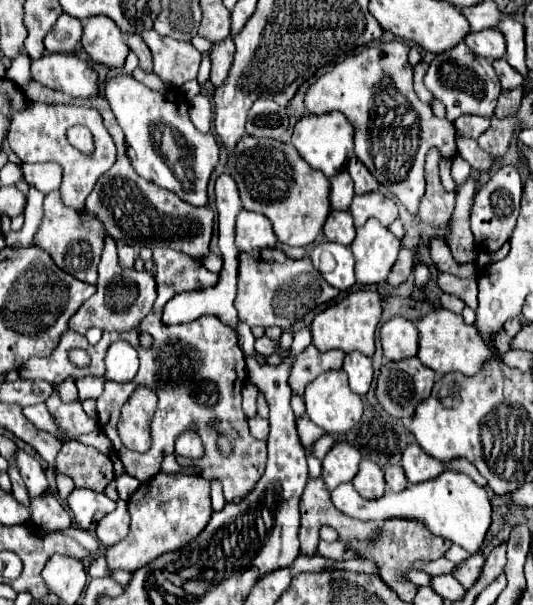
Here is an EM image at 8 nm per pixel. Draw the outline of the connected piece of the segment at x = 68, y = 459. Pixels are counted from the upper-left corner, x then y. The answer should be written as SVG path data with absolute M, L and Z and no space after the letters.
M70 440L62 446L56 458L56 472L70 476L76 488L90 488L96 492L104 492L114 480L114 464L110 456L84 446L78 440Z

